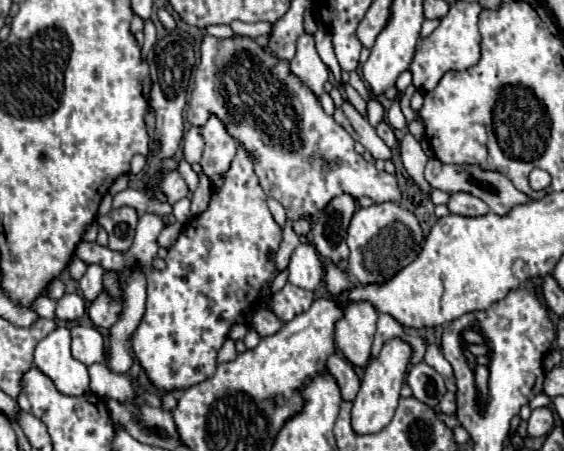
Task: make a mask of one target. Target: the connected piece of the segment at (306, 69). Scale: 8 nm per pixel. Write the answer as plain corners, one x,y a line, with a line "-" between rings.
302,34
298,38
298,50
294,60
290,62
290,70
292,74
296,74
296,78
300,78
300,82
304,82
304,86
312,90
312,94
316,94
316,98
324,94
324,82
328,80
330,72
320,60
314,38
310,34

